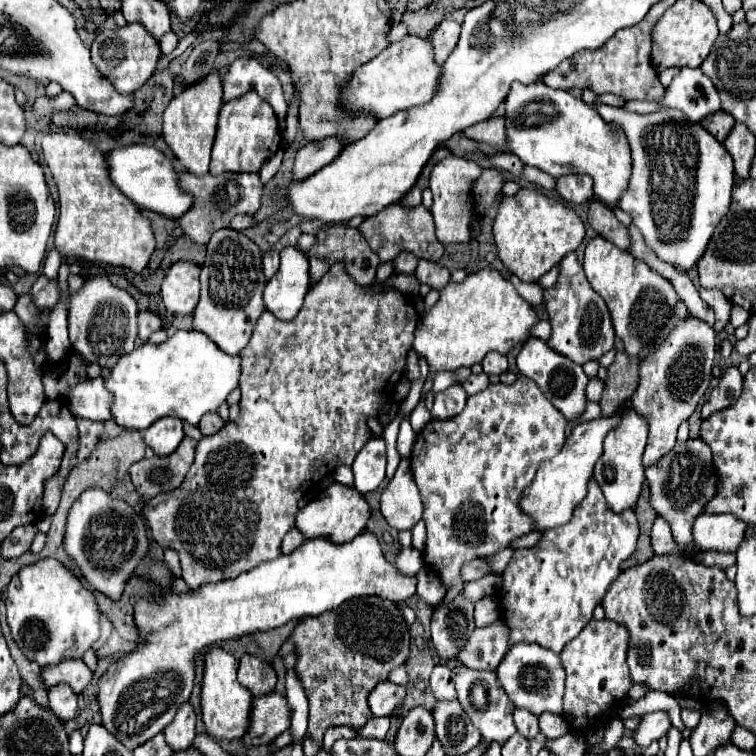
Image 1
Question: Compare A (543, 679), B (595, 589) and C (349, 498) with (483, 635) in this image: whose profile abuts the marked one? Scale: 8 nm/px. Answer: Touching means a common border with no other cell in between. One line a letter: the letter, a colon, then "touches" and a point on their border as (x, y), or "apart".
A: touches (502, 659)
B: touches (507, 629)
C: apart

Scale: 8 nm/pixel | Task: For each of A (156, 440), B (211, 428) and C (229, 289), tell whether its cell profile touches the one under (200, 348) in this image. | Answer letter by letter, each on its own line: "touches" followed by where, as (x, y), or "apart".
A: touches (161, 418)
B: touches (203, 415)
C: touches (214, 343)

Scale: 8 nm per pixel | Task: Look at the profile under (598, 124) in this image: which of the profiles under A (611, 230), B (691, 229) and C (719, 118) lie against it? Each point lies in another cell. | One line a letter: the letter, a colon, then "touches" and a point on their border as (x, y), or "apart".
A: touches (606, 204)
B: touches (628, 146)
C: apart

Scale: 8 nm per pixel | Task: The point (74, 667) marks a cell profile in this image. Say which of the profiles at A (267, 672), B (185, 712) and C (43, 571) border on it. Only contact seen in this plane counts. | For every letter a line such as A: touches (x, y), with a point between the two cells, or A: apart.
A: apart
B: apart
C: touches (59, 661)

